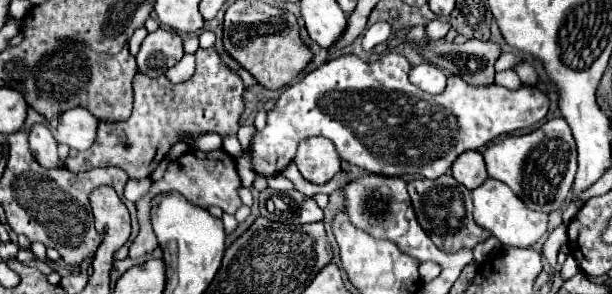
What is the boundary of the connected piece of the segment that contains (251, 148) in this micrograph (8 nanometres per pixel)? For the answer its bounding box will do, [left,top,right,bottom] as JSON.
[246,52,550,179]

